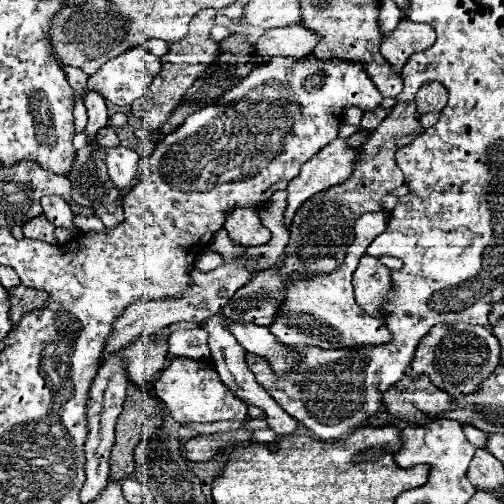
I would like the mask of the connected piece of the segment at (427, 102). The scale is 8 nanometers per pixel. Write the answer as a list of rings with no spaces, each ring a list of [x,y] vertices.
[[[427,82],[419,88],[419,92],[415,94],[417,104],[417,112],[425,114],[425,112],[441,112],[447,104],[447,90],[439,84],[439,82]]]

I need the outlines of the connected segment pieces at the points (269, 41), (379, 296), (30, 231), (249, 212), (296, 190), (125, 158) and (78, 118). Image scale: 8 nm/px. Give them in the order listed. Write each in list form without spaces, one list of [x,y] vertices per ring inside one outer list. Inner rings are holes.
[[[291,24],[285,28],[267,30],[255,44],[253,54],[257,56],[257,64],[263,64],[273,56],[305,58],[313,52],[317,42],[319,42],[317,32],[311,32],[303,24]]]
[[[365,254],[359,268],[353,274],[353,290],[355,290],[355,300],[357,304],[369,314],[379,320],[381,312],[379,306],[385,300],[385,294],[391,290],[391,270],[383,266],[377,258]]]
[[[35,216],[33,220],[25,222],[23,224],[23,234],[27,238],[33,238],[33,240],[43,240],[43,242],[49,242],[49,244],[57,244],[57,238],[55,238],[55,226],[43,216]]]
[[[235,208],[225,222],[225,230],[241,246],[261,246],[271,240],[271,232],[261,224],[257,208]]]
[[[337,138],[329,142],[325,148],[321,148],[309,162],[305,162],[299,176],[293,178],[287,188],[289,192],[287,198],[289,202],[285,210],[287,222],[293,220],[293,214],[307,198],[345,182],[353,172],[355,154],[357,150],[349,148],[343,138]]]
[[[123,146],[107,148],[107,168],[113,184],[117,188],[127,188],[137,176],[139,156],[135,150],[129,150]]]
[[[83,96],[75,98],[75,132],[79,134],[87,124],[87,110],[83,104]]]

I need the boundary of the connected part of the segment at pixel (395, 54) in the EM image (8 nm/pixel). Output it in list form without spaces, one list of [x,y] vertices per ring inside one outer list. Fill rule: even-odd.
[[[401,20],[395,32],[383,38],[381,54],[389,60],[395,74],[401,74],[403,64],[409,60],[411,54],[425,50],[435,42],[435,32],[429,24],[417,24],[411,20]]]

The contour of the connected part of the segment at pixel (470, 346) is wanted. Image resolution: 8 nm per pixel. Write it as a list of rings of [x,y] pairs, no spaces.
[[[435,324],[429,330],[429,336],[425,336],[425,340],[421,340],[417,346],[407,374],[413,378],[425,374],[439,390],[453,398],[465,398],[467,394],[475,392],[479,384],[499,366],[499,352],[501,346],[487,326]]]

